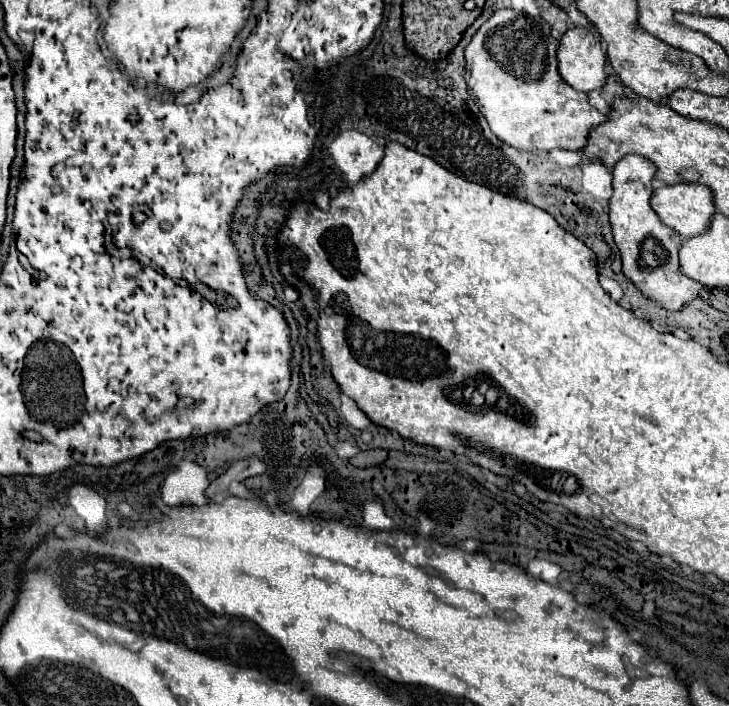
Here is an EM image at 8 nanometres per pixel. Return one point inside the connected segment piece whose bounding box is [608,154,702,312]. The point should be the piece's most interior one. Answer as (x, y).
(649, 249)

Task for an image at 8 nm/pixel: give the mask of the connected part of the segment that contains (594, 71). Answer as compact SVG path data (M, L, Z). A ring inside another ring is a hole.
M570 28L560 38L558 62L562 78L580 92L590 92L606 84L606 54L590 28Z

